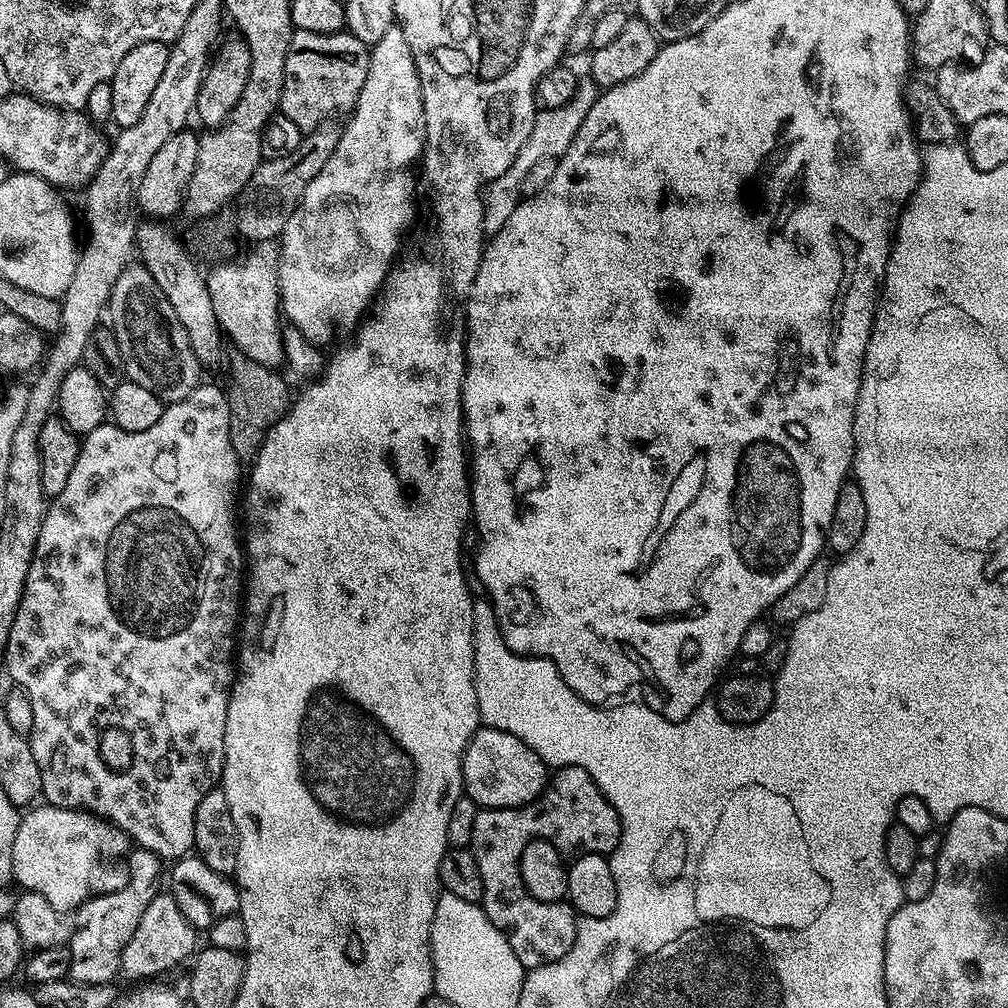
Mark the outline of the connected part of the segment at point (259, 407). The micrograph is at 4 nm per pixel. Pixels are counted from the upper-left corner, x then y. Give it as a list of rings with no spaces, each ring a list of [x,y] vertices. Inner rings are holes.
[[[233,351],[227,357],[227,364],[226,395],[230,406],[230,442],[234,446],[234,454],[241,462],[251,462],[260,453],[266,434],[290,407],[288,384],[279,376],[279,371],[268,369],[238,351]]]

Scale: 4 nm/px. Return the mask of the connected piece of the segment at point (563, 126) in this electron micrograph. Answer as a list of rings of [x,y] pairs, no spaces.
[[[584,78],[577,83],[574,98],[570,98],[570,102],[566,106],[537,111],[536,121],[530,130],[530,138],[526,138],[526,142],[520,153],[514,158],[510,170],[506,170],[506,174],[502,174],[502,178],[496,178],[484,190],[485,233],[495,234],[498,230],[502,230],[502,226],[506,226],[510,214],[514,214],[514,210],[520,205],[526,174],[530,174],[530,169],[545,162],[555,161],[566,154],[570,142],[574,142],[574,134],[578,134],[582,122],[586,122],[586,114],[590,114],[590,106],[594,106],[597,95],[598,89],[595,82],[591,78]]]

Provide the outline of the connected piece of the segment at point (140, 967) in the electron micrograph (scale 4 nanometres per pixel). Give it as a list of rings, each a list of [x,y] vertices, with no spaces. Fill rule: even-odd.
[[[157,894],[146,906],[146,914],[138,922],[138,930],[126,942],[126,950],[120,955],[120,972],[128,975],[132,982],[148,982],[153,978],[160,978],[163,972],[176,968],[184,959],[197,951],[197,929],[188,923],[188,919],[178,910],[178,902],[171,894]],[[188,956],[188,957],[187,957]]]

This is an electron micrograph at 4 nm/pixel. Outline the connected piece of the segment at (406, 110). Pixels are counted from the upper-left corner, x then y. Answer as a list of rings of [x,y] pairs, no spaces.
[[[399,26],[389,28],[384,38],[371,45],[366,82],[362,86],[360,96],[356,99],[355,109],[349,116],[352,117],[349,118],[348,125],[343,125],[337,148],[330,154],[329,161],[322,167],[322,170],[318,171],[317,176],[306,186],[305,192],[301,195],[296,208],[292,210],[285,228],[281,230],[278,237],[278,244],[280,244],[280,264],[278,263],[280,306],[287,323],[298,329],[313,346],[330,343],[332,335],[336,332],[336,324],[344,323],[356,326],[361,323],[362,317],[369,311],[373,301],[377,299],[378,293],[383,289],[384,281],[387,280],[389,272],[392,271],[401,255],[400,239],[403,238],[404,231],[407,230],[408,223],[412,220],[412,180],[414,184],[414,176],[413,173],[411,176],[410,173],[404,171],[415,160],[417,163],[421,159],[424,150],[424,99],[420,93],[420,79],[416,73],[412,51],[406,42],[406,34]]]

